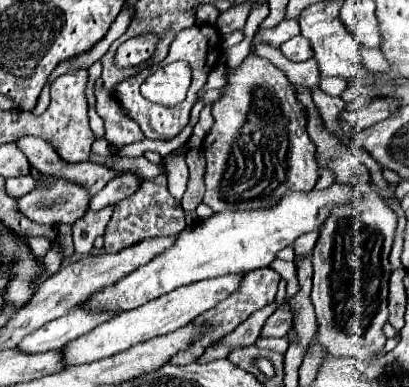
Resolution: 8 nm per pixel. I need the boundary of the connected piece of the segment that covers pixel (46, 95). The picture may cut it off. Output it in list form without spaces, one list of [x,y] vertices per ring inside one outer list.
[[[46,84],[39,95],[37,105],[35,106],[35,109],[32,111],[32,113],[34,115],[41,115],[47,110],[49,104],[50,104],[50,84]]]

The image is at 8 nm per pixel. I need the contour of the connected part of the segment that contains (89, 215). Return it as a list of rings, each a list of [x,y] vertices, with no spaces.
[[[113,205],[101,209],[99,213],[87,211],[79,221],[73,223],[73,245],[75,253],[79,255],[89,255],[93,249],[93,241],[97,235],[103,235],[105,225],[109,223]]]

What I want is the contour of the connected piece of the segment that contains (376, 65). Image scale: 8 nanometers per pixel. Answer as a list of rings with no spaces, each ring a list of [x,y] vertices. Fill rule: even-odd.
[[[361,45],[361,57],[367,69],[371,71],[379,71],[379,73],[389,73],[391,71],[391,63],[385,59],[381,49],[369,49],[365,45]]]

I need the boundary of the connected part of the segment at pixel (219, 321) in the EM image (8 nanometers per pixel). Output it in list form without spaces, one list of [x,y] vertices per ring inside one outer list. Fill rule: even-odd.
[[[265,267],[265,269],[257,269],[257,271],[247,273],[245,279],[241,281],[241,287],[239,287],[235,293],[231,293],[225,301],[221,301],[221,303],[219,303],[217,307],[213,307],[211,311],[203,313],[199,319],[193,319],[193,321],[197,321],[199,325],[201,325],[201,323],[211,323],[213,329],[207,331],[207,335],[201,337],[201,339],[199,339],[195,345],[191,345],[187,351],[177,353],[177,355],[171,359],[171,363],[175,363],[175,365],[187,365],[191,363],[191,361],[195,361],[195,359],[203,353],[205,347],[213,345],[217,339],[221,339],[223,335],[231,333],[231,331],[233,331],[241,321],[245,321],[253,311],[257,311],[257,309],[261,309],[261,307],[273,303],[275,293],[277,293],[277,283],[279,283],[279,281],[281,281],[279,273],[275,273],[271,267]]]

